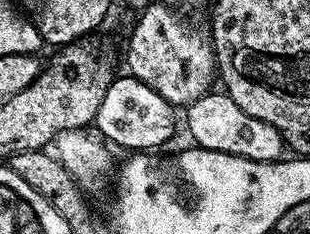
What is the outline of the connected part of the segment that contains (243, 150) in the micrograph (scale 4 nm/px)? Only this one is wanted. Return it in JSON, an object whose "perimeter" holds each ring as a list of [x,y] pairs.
{"perimeter":[[[210,91],[186,106],[187,129],[196,146],[213,152],[228,152],[259,163],[276,162],[285,151],[277,129],[259,118],[250,117],[225,91]]]}

